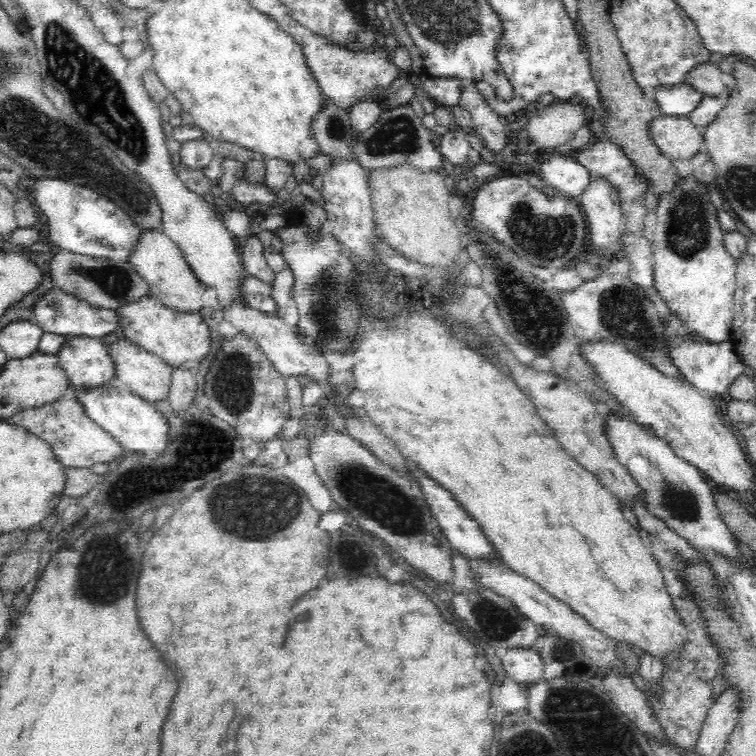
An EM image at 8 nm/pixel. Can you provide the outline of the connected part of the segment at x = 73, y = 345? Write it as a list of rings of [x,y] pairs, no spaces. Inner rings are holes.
[[[86,336],[68,337],[68,344],[64,344],[57,357],[76,391],[96,391],[116,382],[108,344]]]

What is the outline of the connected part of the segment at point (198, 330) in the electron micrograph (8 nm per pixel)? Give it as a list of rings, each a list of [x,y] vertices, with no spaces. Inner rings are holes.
[[[150,294],[134,304],[116,308],[116,313],[122,319],[123,338],[160,357],[173,371],[197,372],[206,362],[206,356],[212,352],[210,328],[198,312],[184,314],[175,308],[168,308],[168,305]]]

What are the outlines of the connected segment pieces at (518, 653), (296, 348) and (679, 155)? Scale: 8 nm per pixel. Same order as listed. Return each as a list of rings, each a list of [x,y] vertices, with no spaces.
[[[510,648],[501,658],[505,678],[520,683],[535,683],[543,677],[544,659],[539,651],[532,648]]]
[[[234,304],[226,311],[217,312],[215,315],[220,319],[226,320],[239,332],[244,333],[250,339],[257,343],[259,349],[273,363],[276,371],[286,380],[291,376],[306,376],[308,381],[328,382],[330,376],[336,368],[330,367],[326,362],[326,358],[322,354],[312,354],[312,350],[306,354],[306,344],[304,344],[303,336],[298,334],[298,310],[292,312],[292,322],[290,320],[282,320],[271,314],[254,310],[241,304]]]
[[[663,115],[651,121],[650,136],[669,159],[692,159],[703,150],[703,134],[689,117]]]

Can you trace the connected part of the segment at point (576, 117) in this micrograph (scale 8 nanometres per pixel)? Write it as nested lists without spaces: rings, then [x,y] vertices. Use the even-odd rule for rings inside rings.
[[[553,102],[544,112],[536,114],[525,128],[532,146],[557,147],[571,141],[586,124],[585,104]]]

